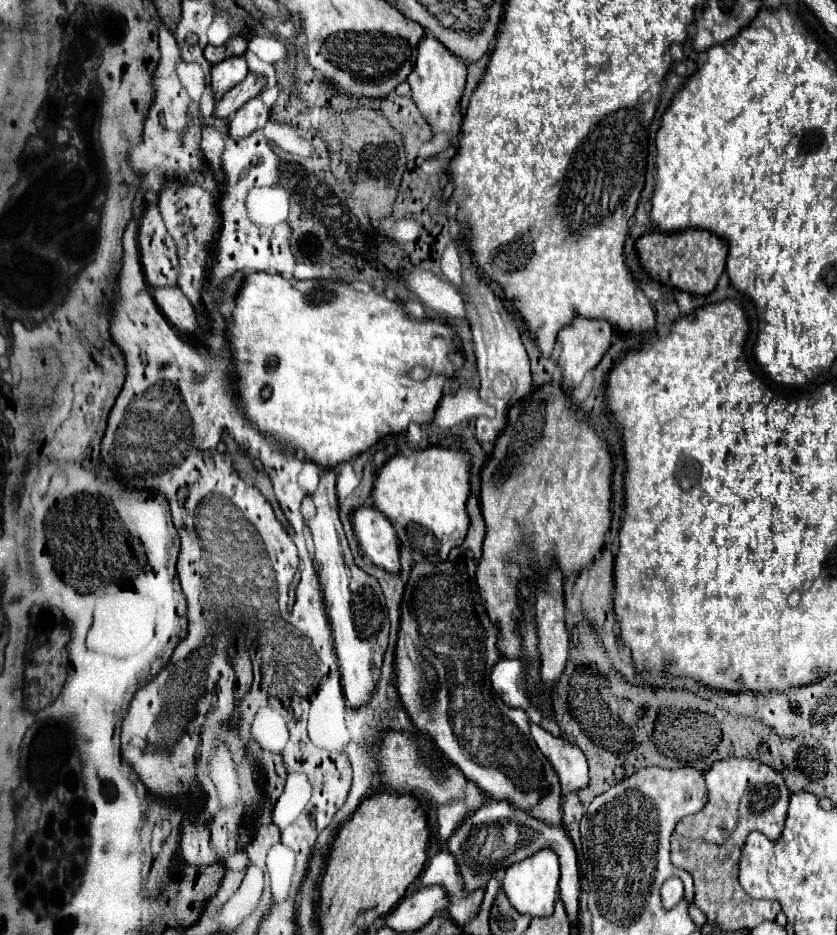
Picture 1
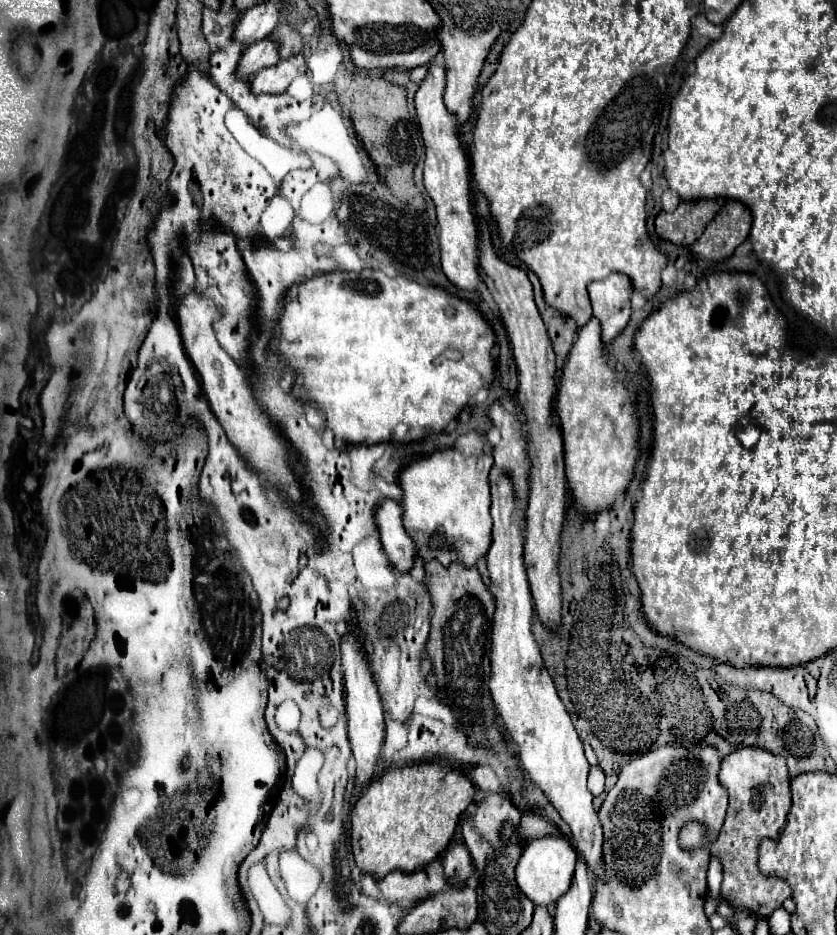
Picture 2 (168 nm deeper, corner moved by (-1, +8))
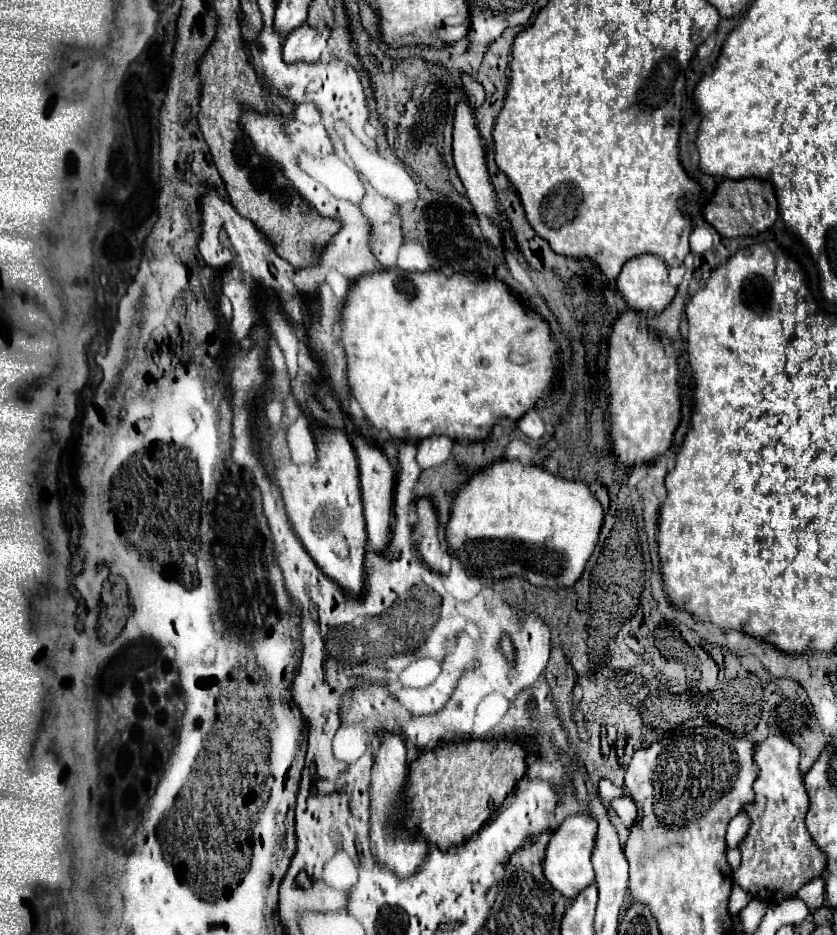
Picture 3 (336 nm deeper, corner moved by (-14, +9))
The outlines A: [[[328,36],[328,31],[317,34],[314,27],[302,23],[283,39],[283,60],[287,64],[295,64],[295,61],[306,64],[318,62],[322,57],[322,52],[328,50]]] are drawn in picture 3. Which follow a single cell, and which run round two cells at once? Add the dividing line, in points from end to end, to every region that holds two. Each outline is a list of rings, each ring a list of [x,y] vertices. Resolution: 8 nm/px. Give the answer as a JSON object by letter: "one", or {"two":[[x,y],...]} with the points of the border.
{"A":"one"}

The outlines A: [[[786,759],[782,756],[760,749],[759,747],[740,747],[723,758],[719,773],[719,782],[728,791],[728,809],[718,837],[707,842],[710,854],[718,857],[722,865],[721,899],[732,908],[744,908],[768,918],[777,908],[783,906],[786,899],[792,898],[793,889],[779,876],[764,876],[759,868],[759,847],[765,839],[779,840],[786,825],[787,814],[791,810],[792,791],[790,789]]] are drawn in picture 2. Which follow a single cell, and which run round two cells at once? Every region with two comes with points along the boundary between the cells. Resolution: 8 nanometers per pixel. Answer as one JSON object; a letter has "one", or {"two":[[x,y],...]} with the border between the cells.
{"A":"one"}

